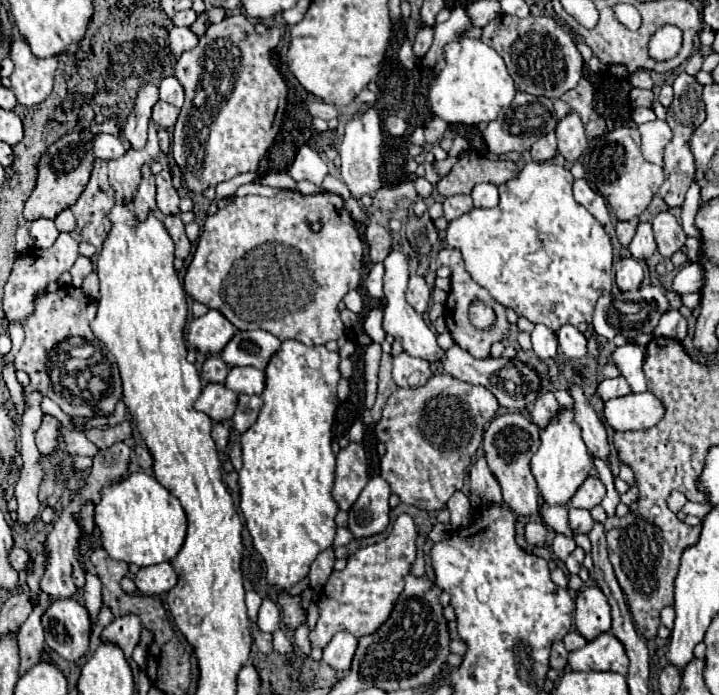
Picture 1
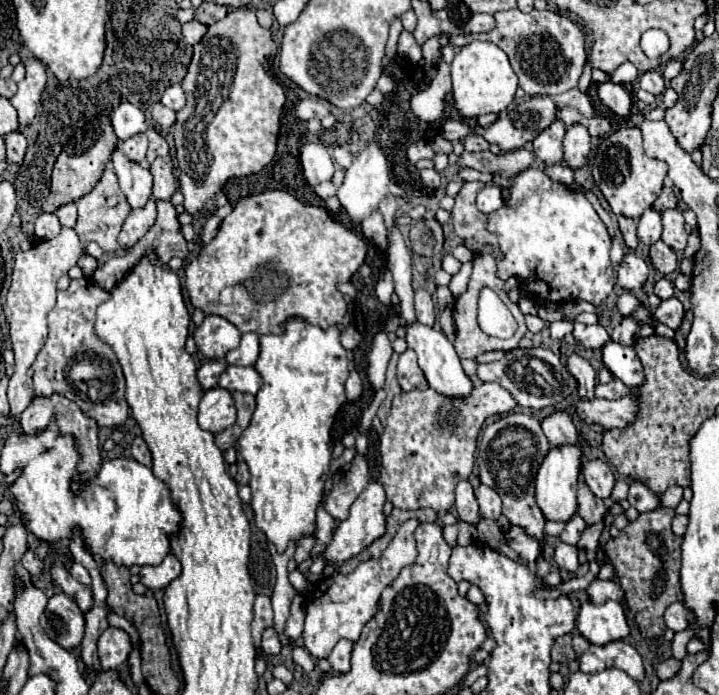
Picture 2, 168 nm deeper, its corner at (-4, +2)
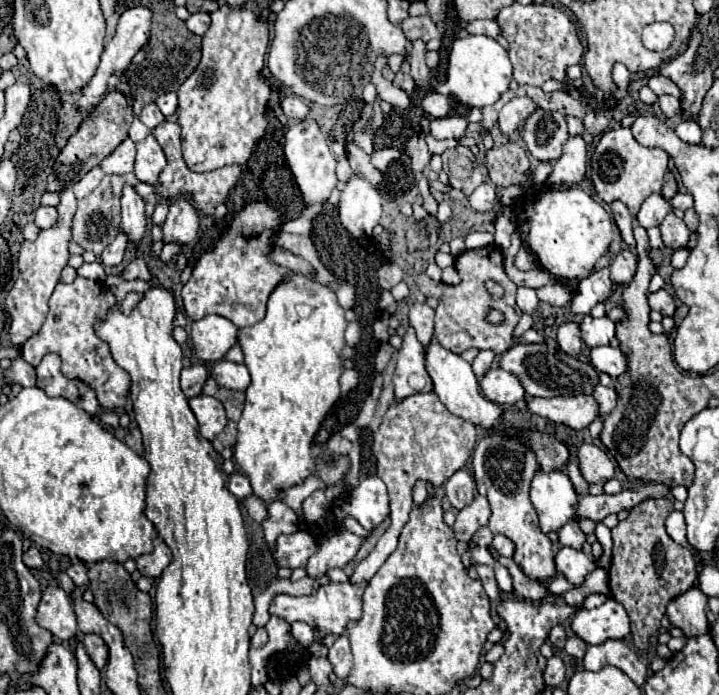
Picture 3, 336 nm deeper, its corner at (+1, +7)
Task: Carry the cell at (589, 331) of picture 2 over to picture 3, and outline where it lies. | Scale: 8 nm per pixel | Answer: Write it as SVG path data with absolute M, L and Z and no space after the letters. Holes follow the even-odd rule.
M585 316L581 322L581 334L583 334L583 342L593 348L593 346L603 346L609 344L611 338L615 336L615 324L609 318L593 318L593 316Z

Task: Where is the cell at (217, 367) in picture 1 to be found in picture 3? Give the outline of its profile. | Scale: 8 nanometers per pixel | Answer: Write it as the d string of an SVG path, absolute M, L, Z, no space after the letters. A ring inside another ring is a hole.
M197 364L197 366L189 366L181 372L181 390L187 398L193 398L193 396L199 396L201 394L201 388L205 384L205 378L207 378L207 366L203 364Z

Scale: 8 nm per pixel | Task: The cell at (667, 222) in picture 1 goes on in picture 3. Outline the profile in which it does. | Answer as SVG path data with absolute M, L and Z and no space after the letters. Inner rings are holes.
M673 212L665 216L663 224L659 226L661 234L663 234L663 244L671 250L677 248L687 248L689 242L689 228L685 226L685 222L681 218L677 218Z

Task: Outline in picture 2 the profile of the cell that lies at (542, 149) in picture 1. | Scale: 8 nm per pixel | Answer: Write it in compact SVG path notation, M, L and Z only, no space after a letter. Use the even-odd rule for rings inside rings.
M556 119L548 129L544 129L534 139L534 155L540 157L546 165L554 165L562 161L562 137L564 137L564 123Z

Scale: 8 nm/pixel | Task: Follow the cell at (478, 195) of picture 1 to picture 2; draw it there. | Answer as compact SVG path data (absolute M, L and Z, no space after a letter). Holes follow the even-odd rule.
M486 183L484 189L478 193L476 205L482 213L492 213L502 207L502 189L494 183Z

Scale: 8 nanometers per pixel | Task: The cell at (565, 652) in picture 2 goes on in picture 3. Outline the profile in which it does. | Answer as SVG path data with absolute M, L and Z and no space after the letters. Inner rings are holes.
M553 626L551 632L549 632L549 642L555 646L555 648L563 648L565 646L565 630L563 626Z

